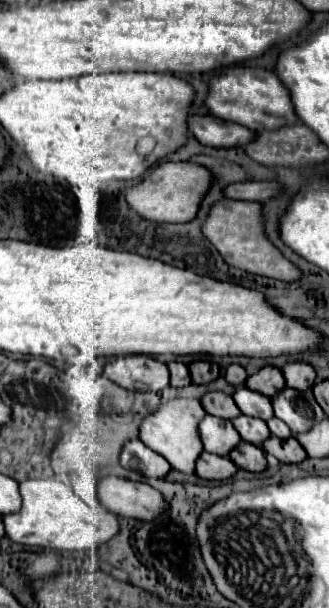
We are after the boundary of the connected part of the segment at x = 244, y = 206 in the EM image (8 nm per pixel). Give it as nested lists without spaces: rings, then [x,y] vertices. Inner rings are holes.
[[[222,198],[212,204],[210,214],[206,222],[202,224],[202,234],[214,244],[214,248],[220,252],[220,256],[226,260],[226,264],[246,270],[250,274],[260,274],[284,282],[292,282],[300,278],[300,270],[290,264],[278,248],[274,248],[262,232],[262,218],[260,218],[260,202],[242,202],[242,200],[228,200]],[[272,258],[274,258],[274,270],[272,270]]]

